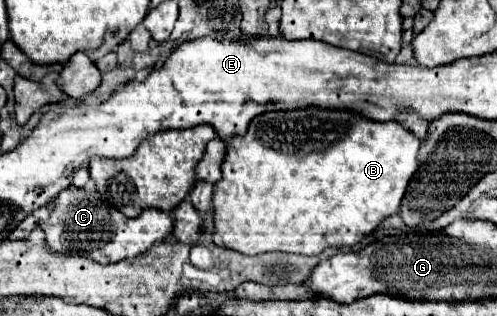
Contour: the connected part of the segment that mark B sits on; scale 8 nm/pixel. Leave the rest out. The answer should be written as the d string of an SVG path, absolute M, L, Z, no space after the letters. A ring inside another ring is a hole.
M302 107L292 111L270 111L256 115L248 125L246 135L234 135L230 139L226 159L222 163L222 179L214 185L214 243L240 251L244 255L258 255L266 251L284 251L284 253L302 253L302 255L320 255L326 247L354 247L362 241L362 237L370 235L380 227L380 223L400 211L402 197L406 187L416 173L420 163L418 151L422 147L422 139L412 135L404 125L394 121L368 121L360 113L352 109L320 109L320 107Z

